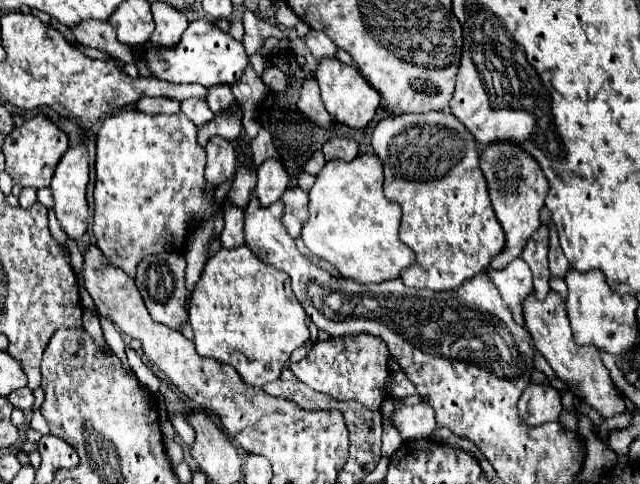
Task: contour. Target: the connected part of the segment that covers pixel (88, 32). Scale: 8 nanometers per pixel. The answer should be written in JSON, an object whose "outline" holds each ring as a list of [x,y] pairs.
{"outline":[[[84,21],[82,25],[74,27],[72,31],[74,31],[76,41],[86,45],[86,47],[100,49],[102,53],[106,53],[114,59],[120,59],[124,63],[134,61],[134,47],[132,45],[122,45],[116,39],[114,29],[106,21]]]}

